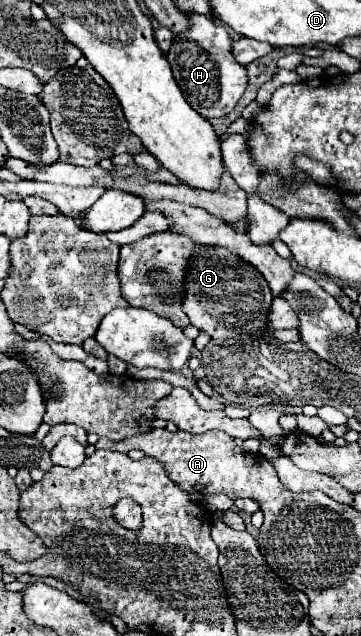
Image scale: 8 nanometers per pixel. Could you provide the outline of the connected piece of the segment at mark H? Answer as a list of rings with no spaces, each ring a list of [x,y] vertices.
[[[190,17],[192,21],[192,29],[184,35],[184,37],[176,37],[174,45],[170,49],[170,53],[166,53],[166,59],[172,67],[174,79],[178,83],[178,87],[182,89],[186,101],[190,103],[190,107],[200,113],[204,119],[212,119],[212,117],[224,117],[228,115],[238,99],[244,95],[244,89],[248,85],[248,75],[246,75],[246,67],[238,65],[232,57],[232,39],[228,35],[228,31],[222,25],[216,25],[214,19],[210,17]]]

